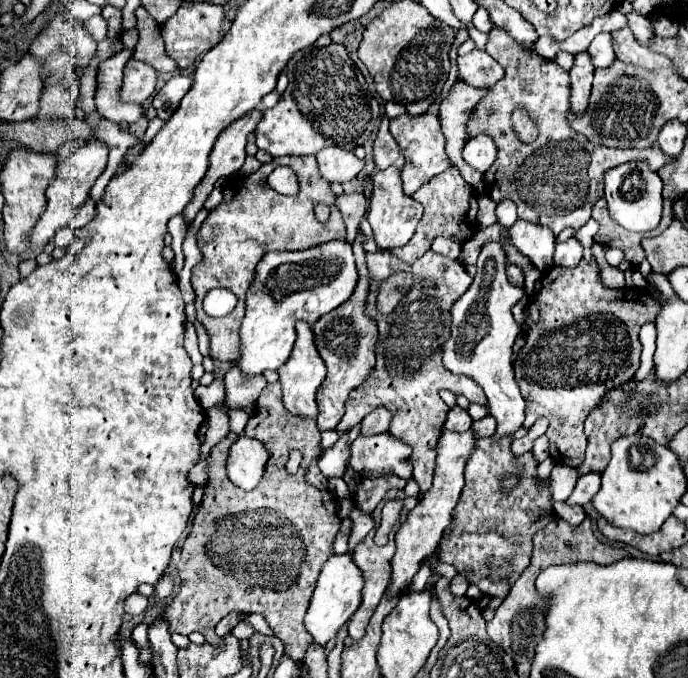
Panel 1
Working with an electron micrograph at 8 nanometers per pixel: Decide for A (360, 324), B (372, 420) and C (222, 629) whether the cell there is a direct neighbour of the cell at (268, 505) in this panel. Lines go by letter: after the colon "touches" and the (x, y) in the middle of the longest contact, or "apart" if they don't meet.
A: touches (317, 426)
B: apart
C: touches (221, 619)

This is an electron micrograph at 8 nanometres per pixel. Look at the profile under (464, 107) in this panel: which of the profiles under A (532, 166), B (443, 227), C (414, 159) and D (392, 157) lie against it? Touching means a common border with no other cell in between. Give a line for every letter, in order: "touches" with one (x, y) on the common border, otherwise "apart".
A: touches (470, 114)
B: touches (464, 179)
C: touches (444, 139)
D: apart

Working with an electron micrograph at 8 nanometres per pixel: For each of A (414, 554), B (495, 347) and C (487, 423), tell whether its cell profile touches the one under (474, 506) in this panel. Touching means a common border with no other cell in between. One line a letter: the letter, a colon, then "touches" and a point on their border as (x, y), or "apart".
A: touches (459, 495)
B: touches (501, 437)
C: touches (484, 436)

